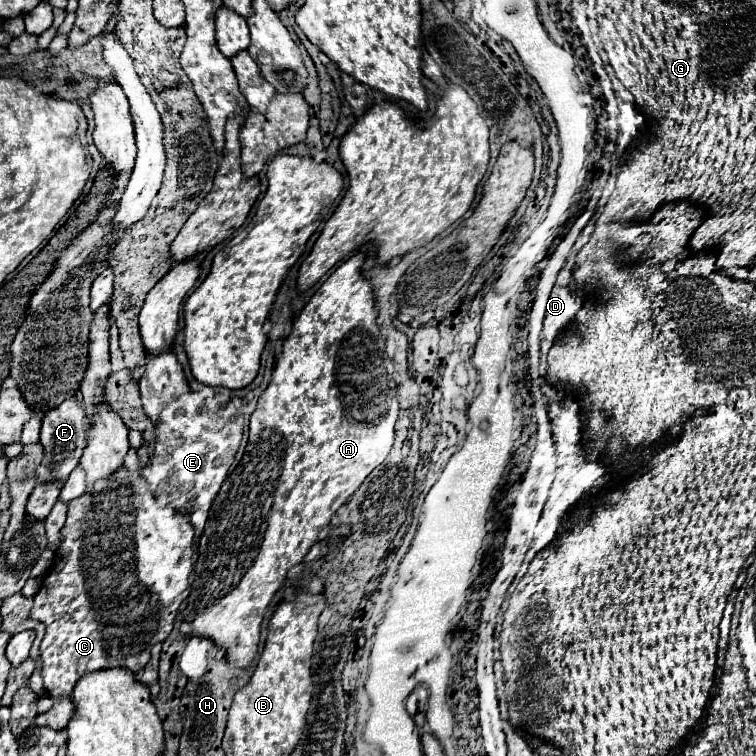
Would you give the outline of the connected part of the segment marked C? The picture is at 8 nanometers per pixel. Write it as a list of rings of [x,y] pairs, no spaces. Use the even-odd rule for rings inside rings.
[[[124,466],[120,472],[112,472],[108,480],[96,480],[92,492],[68,504],[68,518],[60,532],[54,564],[48,576],[42,576],[42,586],[30,610],[30,618],[46,626],[40,660],[44,688],[52,698],[70,698],[76,680],[88,672],[128,668],[136,674],[148,664],[152,646],[164,642],[172,632],[180,608],[178,596],[190,584],[192,540],[194,528],[188,514],[160,506],[148,482]]]

